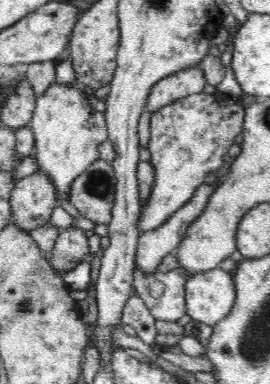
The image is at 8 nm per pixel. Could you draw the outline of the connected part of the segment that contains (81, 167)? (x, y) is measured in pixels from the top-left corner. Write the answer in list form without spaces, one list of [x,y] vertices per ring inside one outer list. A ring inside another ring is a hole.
[[[52,81],[37,96],[37,106],[28,126],[34,135],[36,162],[41,170],[53,183],[59,198],[70,198],[69,182],[80,172],[86,172],[90,164],[94,164],[100,153],[98,146],[109,140],[105,114],[98,113],[89,102],[90,90],[80,82],[74,84],[58,84]]]

